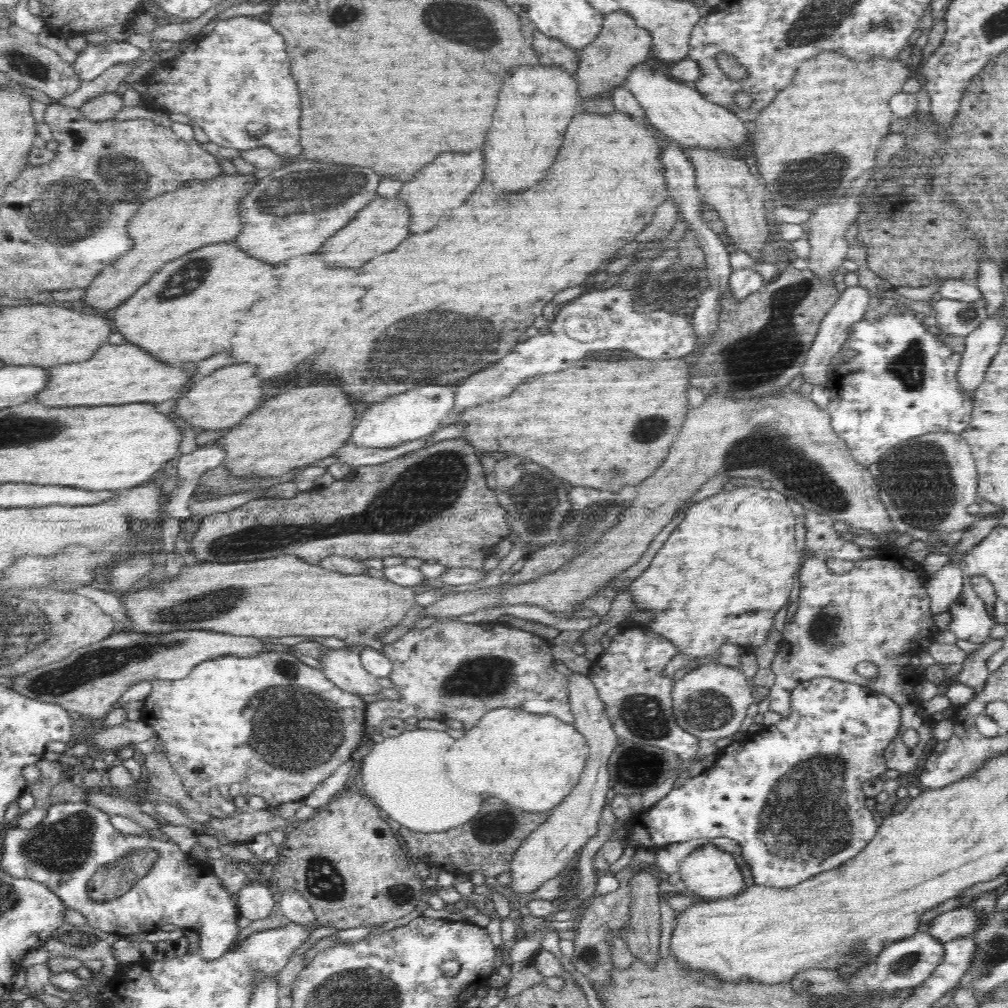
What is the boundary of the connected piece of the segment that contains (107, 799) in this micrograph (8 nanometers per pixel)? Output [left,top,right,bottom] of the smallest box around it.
[84,792,159,829]

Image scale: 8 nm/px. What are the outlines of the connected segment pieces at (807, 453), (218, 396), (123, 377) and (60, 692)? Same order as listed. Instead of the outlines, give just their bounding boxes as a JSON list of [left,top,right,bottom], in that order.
[[423,386,897,619],[170,364,264,431],[35,342,190,406],[12,630,272,721]]

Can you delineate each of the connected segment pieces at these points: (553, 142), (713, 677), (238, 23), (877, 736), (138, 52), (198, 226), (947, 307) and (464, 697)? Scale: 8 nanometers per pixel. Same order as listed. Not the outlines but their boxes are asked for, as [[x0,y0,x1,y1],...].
[[482,66,581,192],[672,659,753,742],[143,16,300,156],[625,677,901,888],[72,41,142,80],[81,173,257,315],[933,299,988,338],[361,620,574,744]]

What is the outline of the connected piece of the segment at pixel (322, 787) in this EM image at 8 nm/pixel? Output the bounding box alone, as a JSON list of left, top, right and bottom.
[303,761,353,810]

